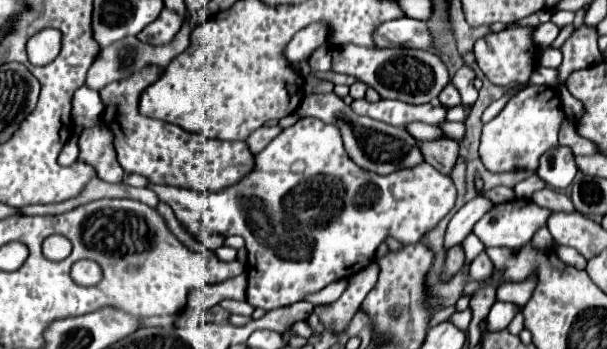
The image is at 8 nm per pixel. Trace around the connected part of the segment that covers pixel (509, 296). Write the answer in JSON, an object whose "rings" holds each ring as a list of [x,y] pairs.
{"rings":[[[530,277],[524,283],[503,283],[498,287],[496,297],[498,301],[514,303],[518,307],[518,311],[522,311],[526,301],[530,299],[532,291],[534,291],[534,277]]]}

